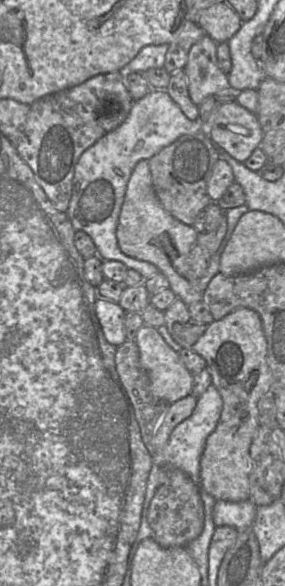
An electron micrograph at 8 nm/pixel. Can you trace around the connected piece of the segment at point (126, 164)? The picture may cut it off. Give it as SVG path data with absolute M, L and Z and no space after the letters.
M149 90L144 97L134 101L129 116L121 126L101 137L81 155L75 166L72 194L66 214L76 231L83 231L91 237L96 246L97 254L103 261L119 261L128 269L137 271L144 279L160 272L155 265L149 262L125 255L118 246L116 230L127 184L137 162L149 160L182 135L199 132L206 134L200 120L190 120L165 90Z

